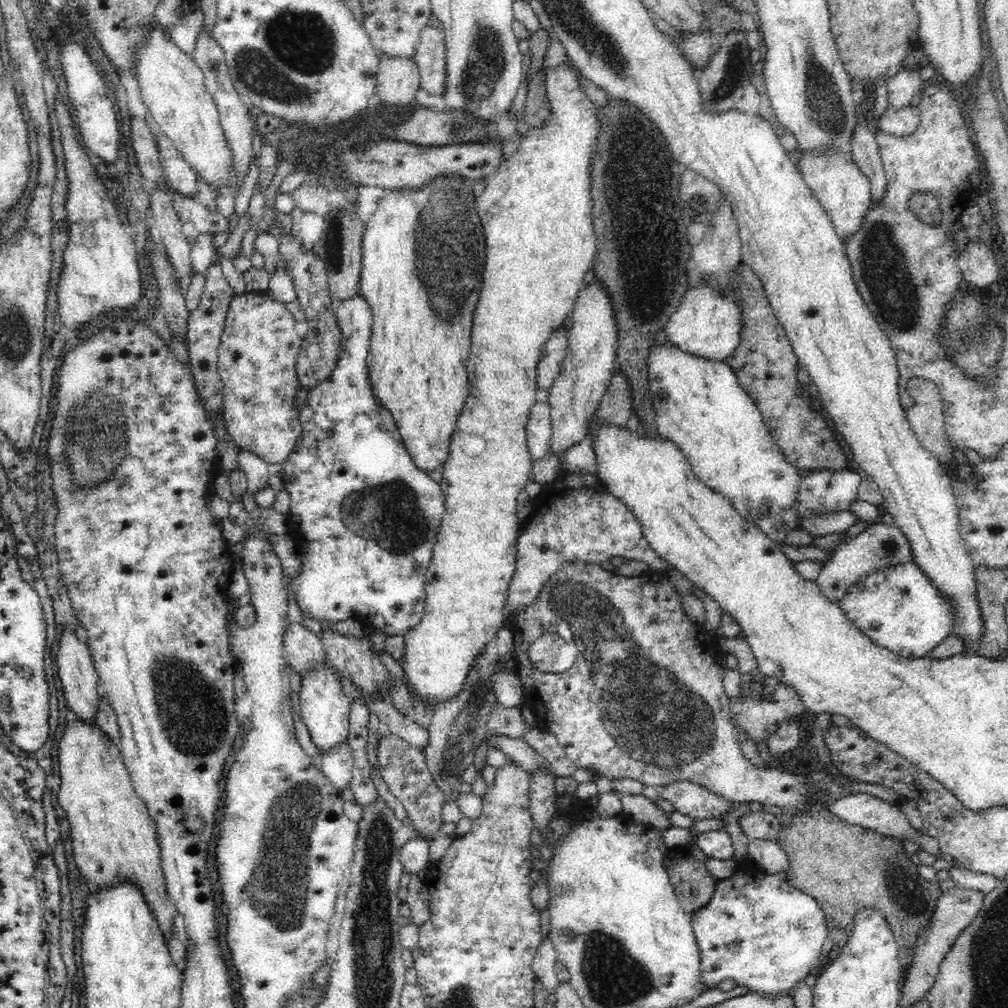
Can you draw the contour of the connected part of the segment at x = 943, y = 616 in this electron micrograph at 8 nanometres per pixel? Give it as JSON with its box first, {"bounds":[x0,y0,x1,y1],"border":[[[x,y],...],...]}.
{"bounds":[838,560,958,659],"border":[[[914,560],[872,569],[860,578],[838,602],[841,612],[869,640],[905,659],[919,659],[931,654],[951,638],[958,626],[958,610]]]}

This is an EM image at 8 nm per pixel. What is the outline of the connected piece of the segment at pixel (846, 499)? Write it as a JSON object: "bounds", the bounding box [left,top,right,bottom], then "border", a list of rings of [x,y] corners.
{"bounds":[794,467,862,528],"border":[[[855,467],[848,469],[811,468],[811,471],[800,475],[797,484],[797,493],[794,497],[794,514],[799,528],[804,522],[812,518],[826,516],[828,512],[844,512],[850,510],[850,504],[859,499],[859,484],[862,479],[861,473]]]}

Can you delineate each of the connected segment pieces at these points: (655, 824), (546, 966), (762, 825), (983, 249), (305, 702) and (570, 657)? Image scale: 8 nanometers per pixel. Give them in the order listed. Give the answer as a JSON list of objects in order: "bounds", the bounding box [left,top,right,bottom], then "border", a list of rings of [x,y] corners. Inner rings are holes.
[{"bounds":[612,790,672,832],"border":[[[617,790],[612,791],[620,797],[623,812],[628,814],[636,822],[641,822],[661,832],[672,828],[672,824],[668,819],[668,813],[662,811],[660,807],[656,807],[652,803],[652,799],[644,795],[634,796],[633,794],[617,792]]]},{"bounds":[532,934,561,996],"border":[[[549,934],[544,935],[534,955],[532,969],[535,972],[537,982],[542,982],[543,988],[550,996],[554,996],[555,990],[561,983],[558,980],[558,974],[556,974],[556,961],[556,948],[554,948]]]},{"bounds":[739,811,780,841],"border":[[[746,811],[739,819],[739,826],[748,839],[777,841],[780,832],[779,817],[762,811]]]},{"bounds":[957,241,998,290],"border":[[[972,241],[964,250],[958,251],[957,265],[962,271],[963,279],[970,286],[986,290],[998,285],[998,262],[992,250],[992,244],[981,244],[979,241]]]},{"bounds":[298,660,351,754],"border":[[[326,660],[310,666],[301,675],[298,714],[306,723],[314,744],[318,745],[321,754],[324,754],[340,743],[348,743],[351,702],[344,693],[343,678],[340,673],[332,667],[332,664],[327,664]]]},{"bounds":[529,632,579,674],"border":[[[552,632],[546,633],[529,647],[529,659],[542,672],[552,674],[566,672],[577,661],[579,653],[577,646],[566,643]]]}]

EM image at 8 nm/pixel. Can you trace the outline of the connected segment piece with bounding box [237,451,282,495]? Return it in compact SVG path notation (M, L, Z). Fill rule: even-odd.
M240 451L237 456L238 466L247 476L247 493L252 495L264 490L271 474L282 471L282 463L270 464L248 451Z

